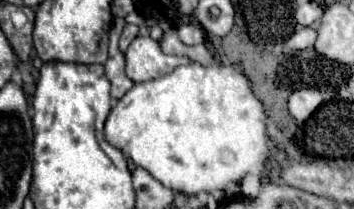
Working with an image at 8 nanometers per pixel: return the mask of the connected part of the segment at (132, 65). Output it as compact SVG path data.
M137 36L125 52L125 70L133 82L145 82L165 76L175 66L187 62L187 58L163 54L159 42L151 40L149 36Z

